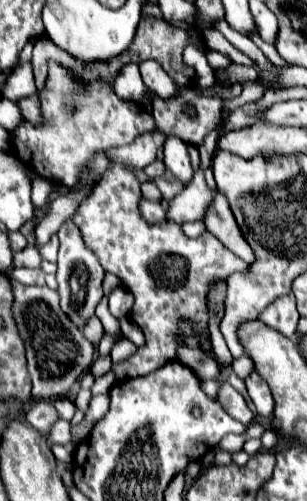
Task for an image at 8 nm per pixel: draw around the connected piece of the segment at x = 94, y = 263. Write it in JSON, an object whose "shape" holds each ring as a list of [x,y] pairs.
{"shape":[[[66,220],[62,228],[58,230],[60,238],[60,250],[58,250],[58,272],[56,280],[60,284],[60,306],[62,310],[76,322],[76,326],[84,326],[84,322],[94,314],[94,308],[98,300],[102,298],[102,278],[104,278],[104,268],[100,266],[98,258],[94,252],[84,244],[82,232],[72,220]]]}

